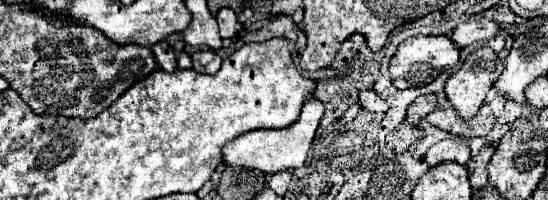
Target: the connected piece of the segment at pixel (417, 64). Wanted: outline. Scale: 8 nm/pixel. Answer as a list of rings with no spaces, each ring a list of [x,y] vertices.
[[[412,36],[404,40],[390,62],[390,76],[392,84],[400,90],[426,86],[436,80],[444,70],[456,66],[460,60],[460,48],[446,36]]]

